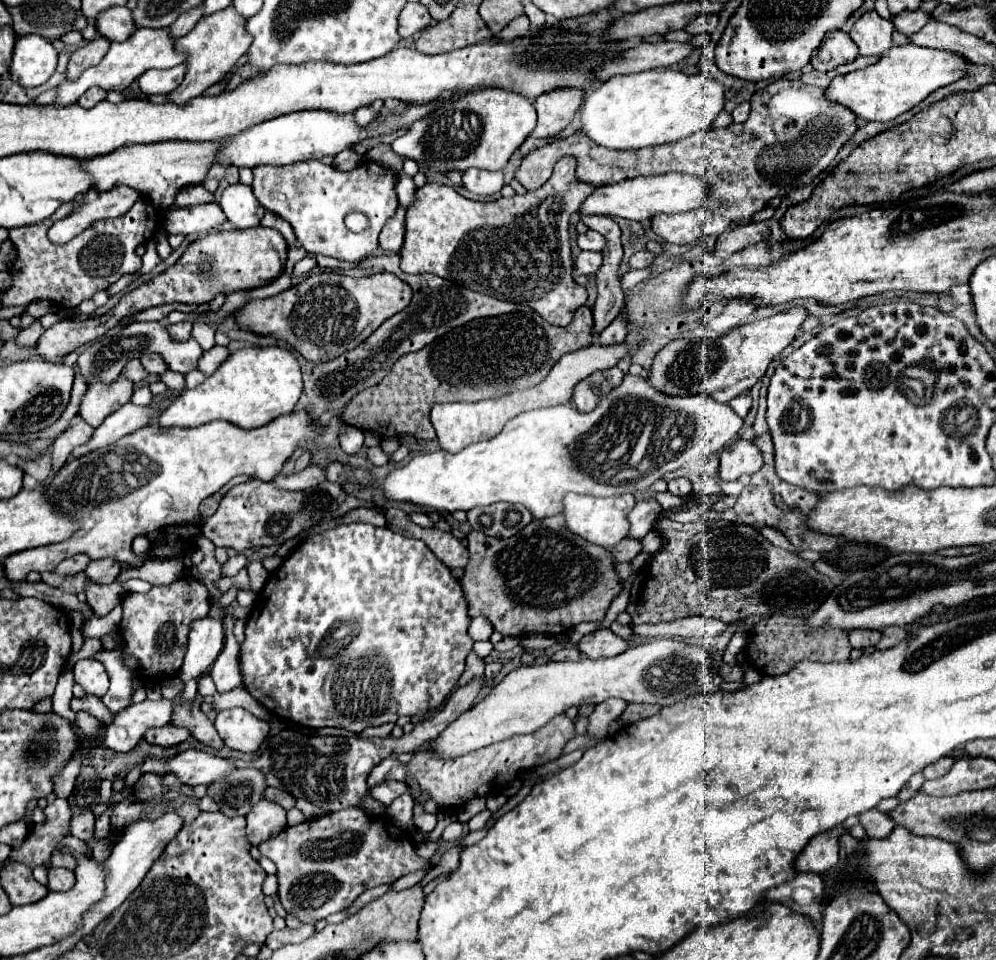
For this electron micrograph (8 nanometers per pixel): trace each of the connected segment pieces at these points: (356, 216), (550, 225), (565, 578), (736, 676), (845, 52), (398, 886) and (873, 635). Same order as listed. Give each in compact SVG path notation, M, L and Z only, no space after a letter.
M351 212L351 214L345 218L345 224L347 224L349 230L361 232L363 228L367 228L367 218L365 218L363 214L359 214L359 212Z
M563 156L557 164L555 164L555 170L553 170L553 176L549 178L547 184L543 184L539 190L533 190L533 192L527 192L523 196L513 196L513 198L499 198L495 202L473 202L473 200L467 200L463 198L461 194L457 194L453 188L449 186L443 186L443 184L425 184L423 188L417 188L415 192L415 204L407 210L407 232L405 232L405 244L401 248L401 270L407 272L407 274L423 274L423 272L429 272L429 274L435 274L435 276L441 276L445 280L451 280L455 284L461 284L465 288L471 288L471 290L477 290L481 294L487 294L487 296L493 296L493 298L501 298L501 300L507 300L507 302L515 302L515 304L525 304L525 306L531 306L535 312L539 312L549 324L555 324L555 326L565 326L571 322L573 318L573 312L583 306L587 302L587 290L579 284L573 282L573 260L571 260L571 236L569 236L569 216L573 212L577 212L579 204L583 202L585 196L589 196L589 192L593 192L595 188L589 188L589 184L581 184L575 180L575 168L577 168L577 162L573 160L573 156Z
M561 514L533 520L525 530L511 538L491 538L483 532L469 532L469 564L465 566L461 588L469 604L469 616L485 616L495 632L501 636L523 636L523 634L549 634L559 636L581 622L601 622L611 600L621 592L621 582L615 574L615 564L611 552L573 536L565 528L565 518Z
M723 664L717 670L717 676L721 676L725 682L739 682L743 678L743 670L741 666L733 666L733 664Z
M835 30L835 32L827 32L823 42L819 44L817 52L813 52L811 66L815 70L827 72L841 64L853 62L855 56L857 56L857 46L853 44L851 36L847 32Z
M429 868L427 870L417 870L417 872L411 872L411 874L407 874L407 876L401 876L395 884L393 884L393 890L405 890L405 888L411 888L411 886L415 886L415 884L419 884L423 878L425 878L425 874L429 872Z
M851 630L849 632L849 642L853 648L867 648L875 646L875 642L881 638L879 630Z

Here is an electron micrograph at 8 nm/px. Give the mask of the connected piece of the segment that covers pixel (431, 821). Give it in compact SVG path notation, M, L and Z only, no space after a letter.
M419 802L415 804L415 826L423 832L431 832L437 826L437 816L423 812L423 806Z

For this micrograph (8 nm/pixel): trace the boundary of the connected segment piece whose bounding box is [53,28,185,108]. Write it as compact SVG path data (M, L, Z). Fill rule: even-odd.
M139 28L129 40L125 42L111 42L111 48L109 52L105 54L105 58L97 64L97 66L91 66L87 68L77 80L73 78L65 78L59 86L57 86L57 98L53 102L55 108L65 108L65 106L71 106L79 100L79 96L83 96L89 88L97 86L97 88L103 88L103 90L115 90L115 92L123 92L127 86L133 84L133 80L137 76L141 76L143 72L151 70L151 68L157 68L157 70L165 70L165 68L173 68L177 64L181 64L185 60L185 56L173 52L173 40L169 40L169 32L167 28L159 28L159 30L153 30L153 28Z

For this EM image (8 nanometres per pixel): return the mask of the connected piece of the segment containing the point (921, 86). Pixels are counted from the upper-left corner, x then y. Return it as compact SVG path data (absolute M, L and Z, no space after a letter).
M915 44L893 46L879 58L877 64L849 72L845 76L835 76L823 94L829 102L849 108L865 122L889 122L925 100L925 96L929 96L933 90L957 82L961 76L965 76L965 70L967 62L953 52L919 48Z

